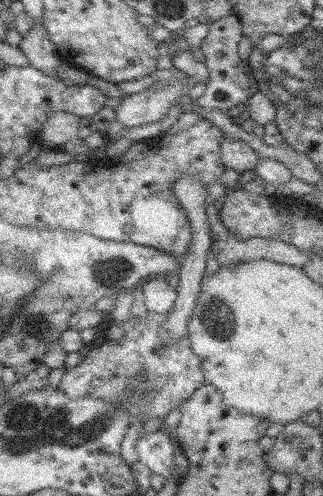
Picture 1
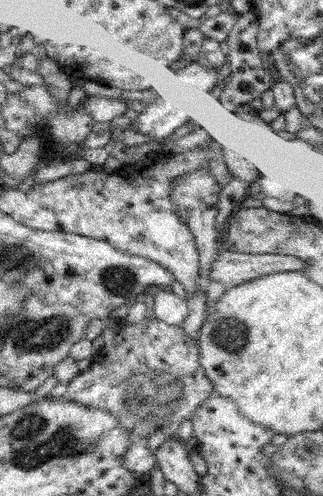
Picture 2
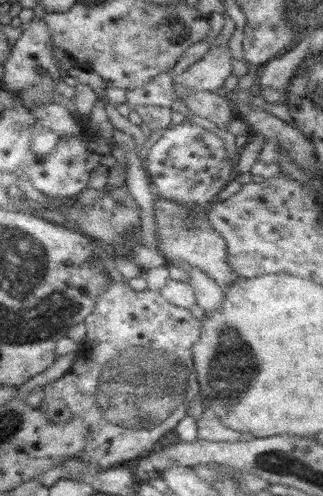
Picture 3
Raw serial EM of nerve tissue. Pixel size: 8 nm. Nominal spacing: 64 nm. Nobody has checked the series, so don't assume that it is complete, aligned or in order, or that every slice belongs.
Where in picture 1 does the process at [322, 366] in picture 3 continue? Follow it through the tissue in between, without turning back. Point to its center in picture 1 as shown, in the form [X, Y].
[264, 332]

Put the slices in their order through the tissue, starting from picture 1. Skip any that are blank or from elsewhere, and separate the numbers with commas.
1, 2, 3

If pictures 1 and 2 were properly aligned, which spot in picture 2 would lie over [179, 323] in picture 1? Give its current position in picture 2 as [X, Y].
[186, 338]

